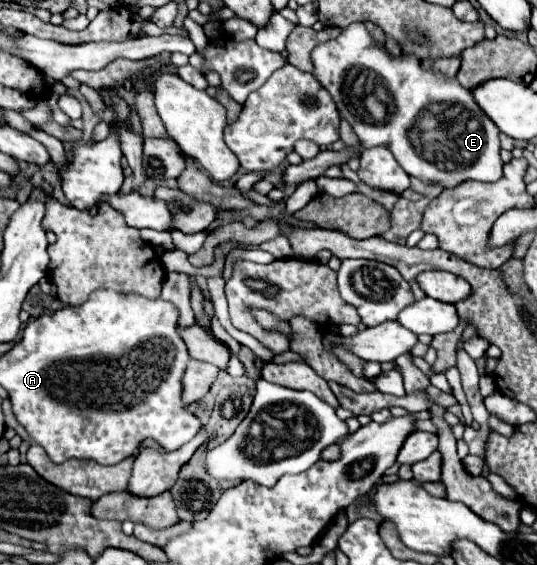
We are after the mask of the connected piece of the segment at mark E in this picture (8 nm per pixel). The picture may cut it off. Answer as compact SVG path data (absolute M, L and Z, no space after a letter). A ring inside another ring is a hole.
M352 24L342 30L338 38L316 46L312 52L312 62L316 68L314 76L332 94L340 116L350 122L364 148L384 144L392 150L396 162L410 176L416 176L428 184L442 184L444 188L452 188L464 180L496 182L502 178L504 162L500 160L500 130L480 108L476 112L470 90L462 88L458 80L448 80L422 70L414 56L390 58L384 46L374 44L364 24Z

